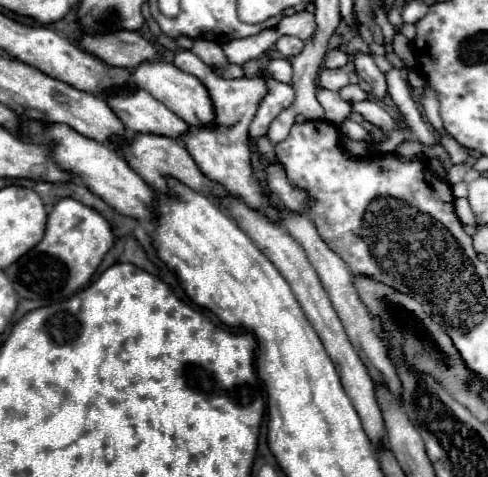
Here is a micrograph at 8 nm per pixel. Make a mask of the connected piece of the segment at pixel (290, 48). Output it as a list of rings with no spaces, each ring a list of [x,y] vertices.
[[[282,36],[282,38],[276,42],[276,46],[278,46],[278,52],[280,52],[282,56],[292,58],[292,56],[296,56],[296,54],[302,52],[304,42],[302,42],[300,38],[296,38],[296,36]]]

